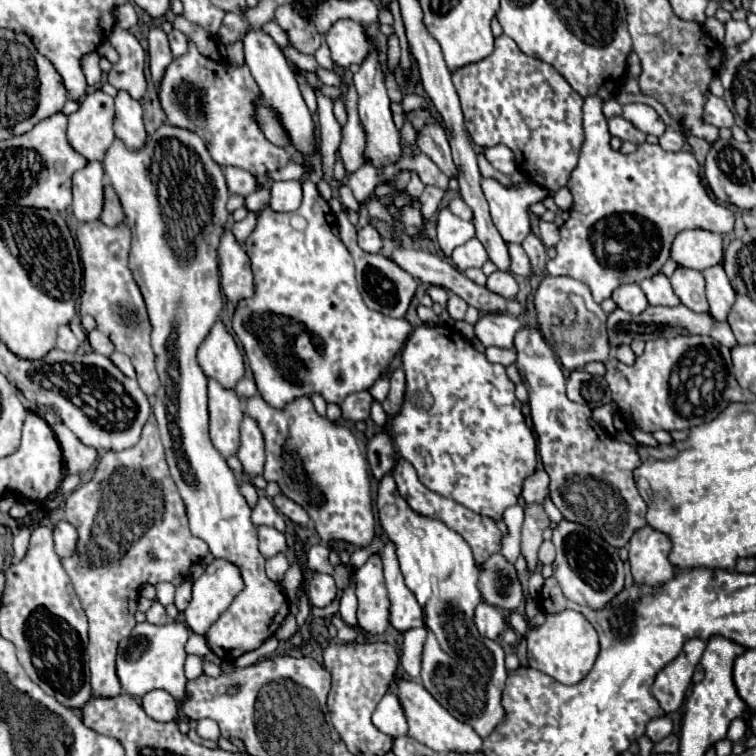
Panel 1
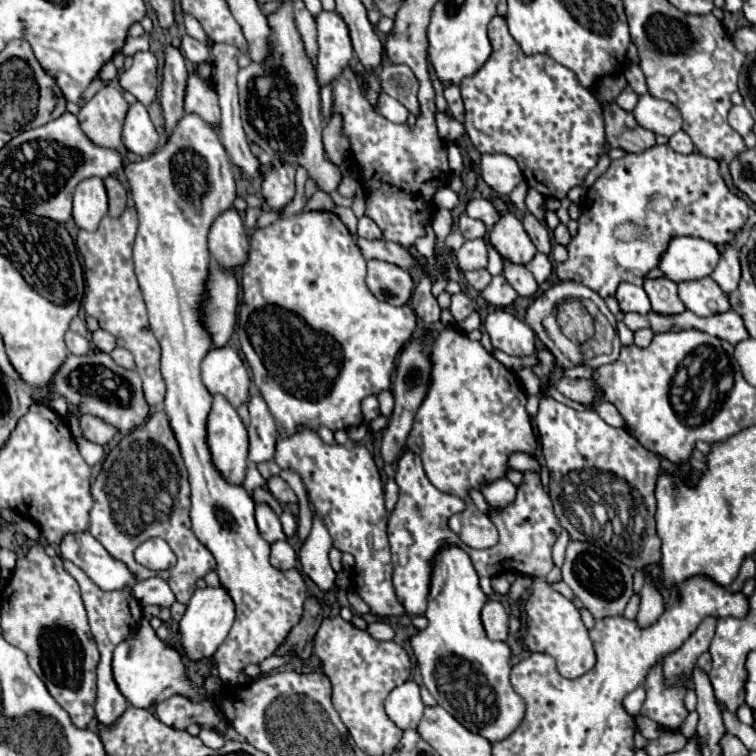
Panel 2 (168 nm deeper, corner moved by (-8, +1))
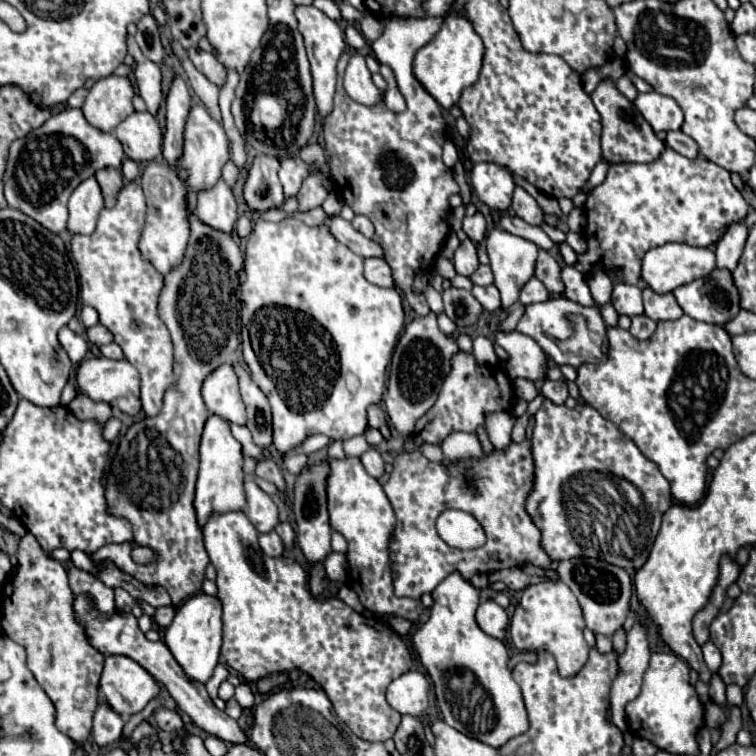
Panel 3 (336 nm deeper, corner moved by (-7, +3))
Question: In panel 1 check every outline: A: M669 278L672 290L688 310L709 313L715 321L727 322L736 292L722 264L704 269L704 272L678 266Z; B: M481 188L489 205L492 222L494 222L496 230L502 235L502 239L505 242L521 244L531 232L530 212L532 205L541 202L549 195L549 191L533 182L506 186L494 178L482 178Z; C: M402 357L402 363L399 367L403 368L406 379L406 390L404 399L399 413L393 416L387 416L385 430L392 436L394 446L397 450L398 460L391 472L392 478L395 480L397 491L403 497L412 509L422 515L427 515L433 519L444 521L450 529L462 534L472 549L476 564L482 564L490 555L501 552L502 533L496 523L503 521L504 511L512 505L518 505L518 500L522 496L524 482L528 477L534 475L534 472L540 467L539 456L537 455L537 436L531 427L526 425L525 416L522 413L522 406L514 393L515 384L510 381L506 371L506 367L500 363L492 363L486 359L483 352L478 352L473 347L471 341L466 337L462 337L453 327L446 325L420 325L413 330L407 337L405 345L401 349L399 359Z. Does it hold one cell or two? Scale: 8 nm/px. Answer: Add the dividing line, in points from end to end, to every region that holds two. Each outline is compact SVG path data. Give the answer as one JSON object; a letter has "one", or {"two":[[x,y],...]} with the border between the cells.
{"A":{"two":[[703,272],[704,293],[708,306],[707,312]]},"B":"one","C":{"two":[[398,457],[404,458],[415,470],[417,478],[431,490],[447,496],[495,521]]}}

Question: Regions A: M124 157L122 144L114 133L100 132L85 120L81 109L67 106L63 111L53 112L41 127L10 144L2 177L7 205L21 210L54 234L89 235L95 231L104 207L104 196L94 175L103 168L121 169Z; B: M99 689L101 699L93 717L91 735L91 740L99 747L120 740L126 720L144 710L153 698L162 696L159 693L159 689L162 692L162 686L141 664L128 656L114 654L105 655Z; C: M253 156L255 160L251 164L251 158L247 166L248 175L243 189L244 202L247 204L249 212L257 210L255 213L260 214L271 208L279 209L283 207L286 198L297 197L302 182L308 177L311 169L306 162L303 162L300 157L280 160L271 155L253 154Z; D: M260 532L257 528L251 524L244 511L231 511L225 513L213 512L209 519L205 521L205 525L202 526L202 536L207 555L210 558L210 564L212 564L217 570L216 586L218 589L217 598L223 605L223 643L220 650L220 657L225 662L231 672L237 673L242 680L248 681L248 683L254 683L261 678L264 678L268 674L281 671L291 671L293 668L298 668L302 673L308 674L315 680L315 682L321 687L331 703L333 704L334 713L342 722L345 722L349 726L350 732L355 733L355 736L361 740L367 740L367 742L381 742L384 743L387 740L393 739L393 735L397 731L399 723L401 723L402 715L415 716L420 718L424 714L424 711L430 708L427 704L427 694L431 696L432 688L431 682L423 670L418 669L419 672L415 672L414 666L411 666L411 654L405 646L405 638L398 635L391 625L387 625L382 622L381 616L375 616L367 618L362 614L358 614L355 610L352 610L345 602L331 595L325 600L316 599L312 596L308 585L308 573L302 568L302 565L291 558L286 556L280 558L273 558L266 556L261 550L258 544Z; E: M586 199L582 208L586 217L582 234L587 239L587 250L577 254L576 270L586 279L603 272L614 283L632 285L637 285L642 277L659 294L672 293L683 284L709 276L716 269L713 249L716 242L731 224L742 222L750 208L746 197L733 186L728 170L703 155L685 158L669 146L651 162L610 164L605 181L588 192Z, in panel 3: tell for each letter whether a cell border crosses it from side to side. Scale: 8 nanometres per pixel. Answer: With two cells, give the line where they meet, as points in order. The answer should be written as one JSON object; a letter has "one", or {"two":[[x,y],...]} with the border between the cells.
{"A":{"two":[[93,176],[87,177],[68,198],[68,215],[65,226],[67,231]]},"B":{"two":[[101,698],[113,708],[125,720]]},"C":{"two":[[280,160],[277,174],[282,185],[283,194],[286,197]]},"D":{"two":[[413,669],[399,675],[386,688],[386,701],[401,715]]},"E":{"two":[[712,248],[691,245],[685,241],[666,241],[651,247],[642,256],[641,276]]}}

